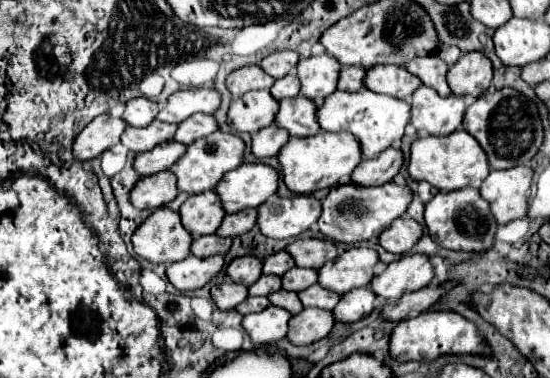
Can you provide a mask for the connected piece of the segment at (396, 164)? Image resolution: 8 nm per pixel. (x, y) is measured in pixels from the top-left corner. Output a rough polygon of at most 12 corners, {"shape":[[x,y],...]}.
{"shape":[[385,149],[355,167],[351,181],[375,187],[391,181],[403,165],[399,149]]}

